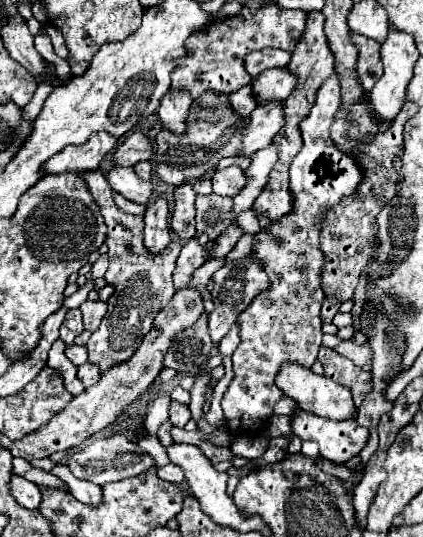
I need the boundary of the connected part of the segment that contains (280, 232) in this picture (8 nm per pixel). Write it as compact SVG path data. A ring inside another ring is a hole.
M333 74L321 84L321 88L317 90L315 106L311 108L309 116L301 124L303 148L293 158L291 168L289 168L291 190L295 196L295 210L291 212L291 216L285 216L285 218L277 220L275 224L271 224L269 232L259 232L255 236L255 256L259 256L259 260L263 260L267 274L271 278L271 288L267 292L259 294L251 302L251 306L239 316L241 344L233 352L235 378L229 384L229 388L221 400L221 406L225 412L225 424L229 430L259 430L261 422L265 422L273 414L273 406L283 396L283 392L279 392L279 388L273 382L275 372L279 370L279 364L283 364L285 360L295 360L295 362L303 364L305 368L311 368L313 362L317 360L317 352L321 346L321 334L323 334L321 318L319 318L319 308L323 304L323 290L321 290L321 278L319 278L319 272L323 266L323 254L319 252L319 228L321 226L315 226L315 220L323 206L333 208L335 204L339 204L339 200L343 196L349 196L351 192L355 192L355 188L359 186L359 180L363 180L363 172L359 172L359 166L355 164L355 160L351 160L351 156L343 154L329 138L329 126L333 124L333 116L339 110L339 88L335 88L335 82L339 82L339 78Z

